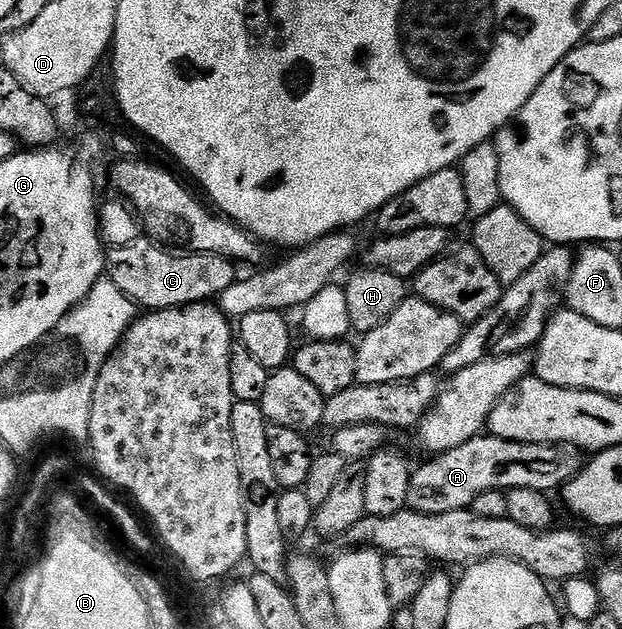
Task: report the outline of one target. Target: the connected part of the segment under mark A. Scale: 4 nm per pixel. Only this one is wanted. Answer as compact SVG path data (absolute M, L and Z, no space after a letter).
M480 434L465 442L464 445L457 446L448 452L435 454L428 464L416 467L412 471L407 491L406 507L423 515L449 514L453 510L462 508L470 509L471 503L481 494L486 492L507 492L512 488L517 490L537 490L544 494L551 494L551 491L562 489L580 472L580 453L566 446L558 444L530 444L529 442L517 442L516 440L506 440L497 438L490 434Z

